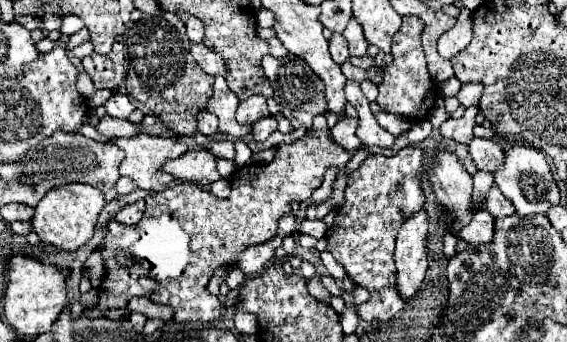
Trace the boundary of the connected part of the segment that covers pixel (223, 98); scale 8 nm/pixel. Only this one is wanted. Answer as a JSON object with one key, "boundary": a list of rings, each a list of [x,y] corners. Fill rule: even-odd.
{"boundary":[[[216,76],[214,78],[214,96],[208,100],[206,110],[216,114],[216,118],[218,118],[218,132],[220,134],[244,138],[244,136],[248,136],[252,132],[252,126],[236,122],[234,114],[236,114],[238,104],[240,104],[240,100],[228,88],[226,80],[222,76]]]}

